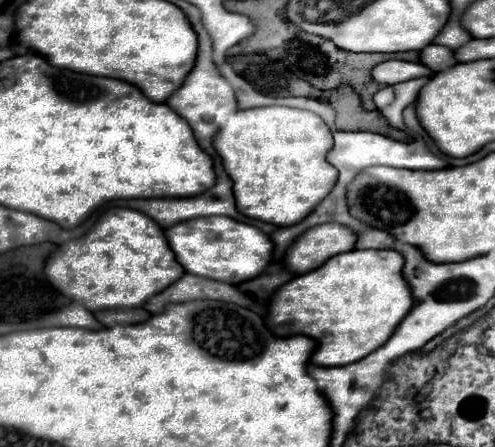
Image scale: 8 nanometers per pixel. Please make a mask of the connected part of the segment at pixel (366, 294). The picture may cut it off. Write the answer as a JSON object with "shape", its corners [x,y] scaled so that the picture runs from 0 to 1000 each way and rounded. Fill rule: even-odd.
{"shape":[[[709,559],[681,568],[624,613],[596,617],[543,671],[535,711],[556,752],[612,747],[640,765],[628,810],[640,819],[697,819],[770,779],[794,734],[834,689],[834,653],[810,617],[818,577],[794,559]]]}

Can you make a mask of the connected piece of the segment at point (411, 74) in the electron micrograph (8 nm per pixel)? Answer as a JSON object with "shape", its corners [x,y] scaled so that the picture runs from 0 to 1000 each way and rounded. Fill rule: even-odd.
{"shape":[[[782,134],[782,139],[754,152],[754,174],[778,192],[806,188],[806,183],[834,179],[834,174],[851,174],[851,170],[863,170],[863,174],[875,170],[875,161],[867,152],[859,152],[859,143],[851,143],[851,139]]]}

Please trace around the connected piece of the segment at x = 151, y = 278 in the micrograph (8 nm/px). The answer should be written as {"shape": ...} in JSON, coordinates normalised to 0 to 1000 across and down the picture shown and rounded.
{"shape":[[[265,465],[216,470],[172,528],[123,546],[91,586],[99,635],[139,671],[164,676],[180,698],[285,689],[370,613],[374,600],[358,591],[329,510]]]}

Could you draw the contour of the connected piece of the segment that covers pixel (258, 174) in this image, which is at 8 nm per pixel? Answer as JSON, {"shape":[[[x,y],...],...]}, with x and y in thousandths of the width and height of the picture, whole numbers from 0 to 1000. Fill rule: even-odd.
{"shape":[[[576,237],[483,246],[442,286],[430,322],[471,403],[479,470],[511,492],[556,506],[604,501],[681,403],[681,380],[661,362],[673,300],[636,251]]]}

